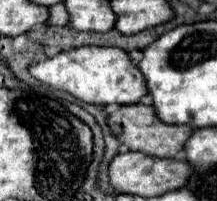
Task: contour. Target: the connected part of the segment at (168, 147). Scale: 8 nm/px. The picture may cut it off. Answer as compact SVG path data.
M122 105L118 111L110 115L112 129L122 129L118 139L128 145L132 151L142 151L154 157L176 157L184 149L184 141L192 135L194 129L188 129L188 125L164 125L162 121L156 121L156 113L152 113L152 105Z

